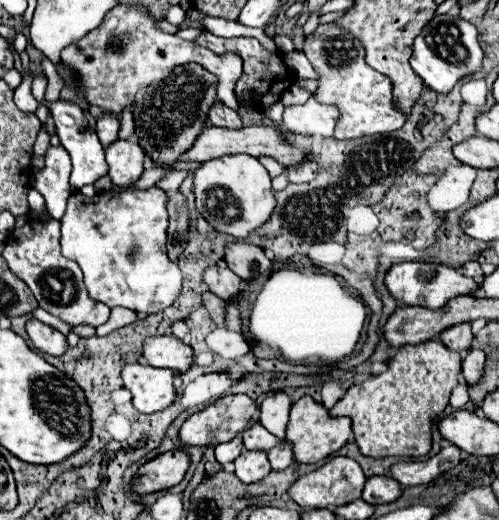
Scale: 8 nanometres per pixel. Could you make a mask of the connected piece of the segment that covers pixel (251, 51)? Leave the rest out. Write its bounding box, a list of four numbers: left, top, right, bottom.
[196,32,296,112]

